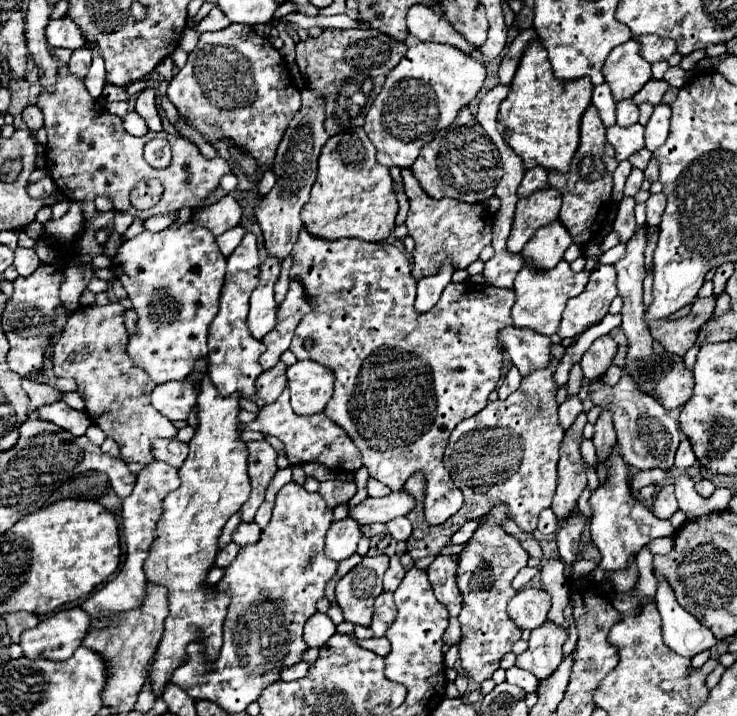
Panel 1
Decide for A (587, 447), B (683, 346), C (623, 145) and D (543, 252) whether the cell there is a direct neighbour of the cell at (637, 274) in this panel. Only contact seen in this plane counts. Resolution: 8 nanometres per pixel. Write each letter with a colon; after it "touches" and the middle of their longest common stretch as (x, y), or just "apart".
A: apart
B: touches (650, 332)
C: apart
D: apart

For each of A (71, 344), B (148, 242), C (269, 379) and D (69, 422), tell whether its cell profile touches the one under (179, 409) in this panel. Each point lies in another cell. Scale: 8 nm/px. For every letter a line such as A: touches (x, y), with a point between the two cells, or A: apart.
A: touches (156, 408)
B: touches (170, 381)
C: apart
D: apart

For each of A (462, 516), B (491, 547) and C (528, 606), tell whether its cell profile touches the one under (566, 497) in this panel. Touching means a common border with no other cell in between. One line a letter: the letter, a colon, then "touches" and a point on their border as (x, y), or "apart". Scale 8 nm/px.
A: touches (557, 470)
B: apart
C: apart

